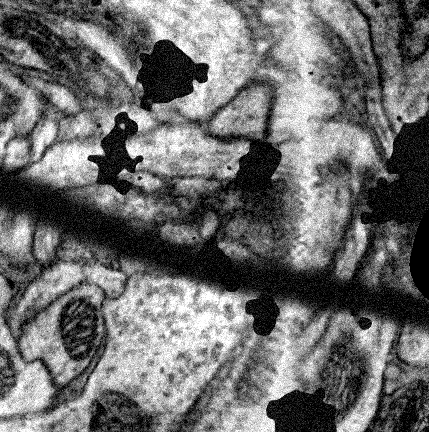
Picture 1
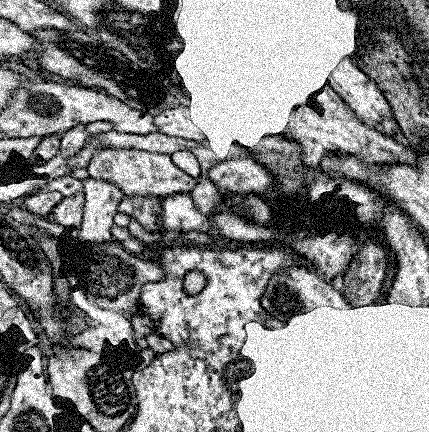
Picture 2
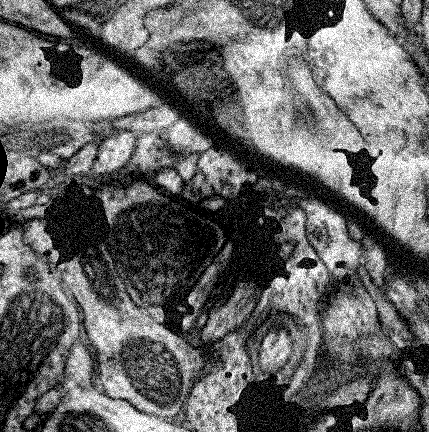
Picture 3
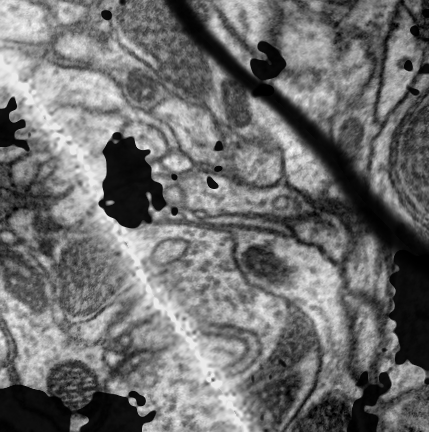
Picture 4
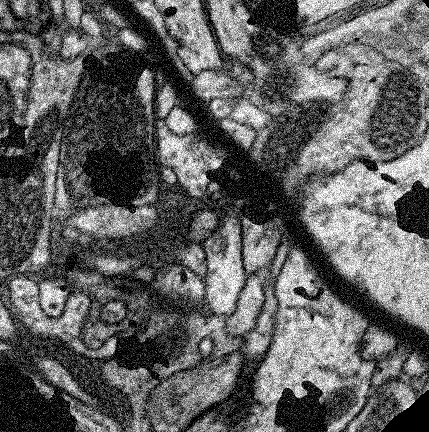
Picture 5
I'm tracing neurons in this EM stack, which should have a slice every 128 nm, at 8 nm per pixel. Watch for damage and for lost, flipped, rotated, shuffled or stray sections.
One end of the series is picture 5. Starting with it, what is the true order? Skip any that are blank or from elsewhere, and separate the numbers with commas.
5, 3, 4, 2, 1

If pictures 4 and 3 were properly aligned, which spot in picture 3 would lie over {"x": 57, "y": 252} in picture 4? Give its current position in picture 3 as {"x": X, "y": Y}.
{"x": 119, "y": 219}

